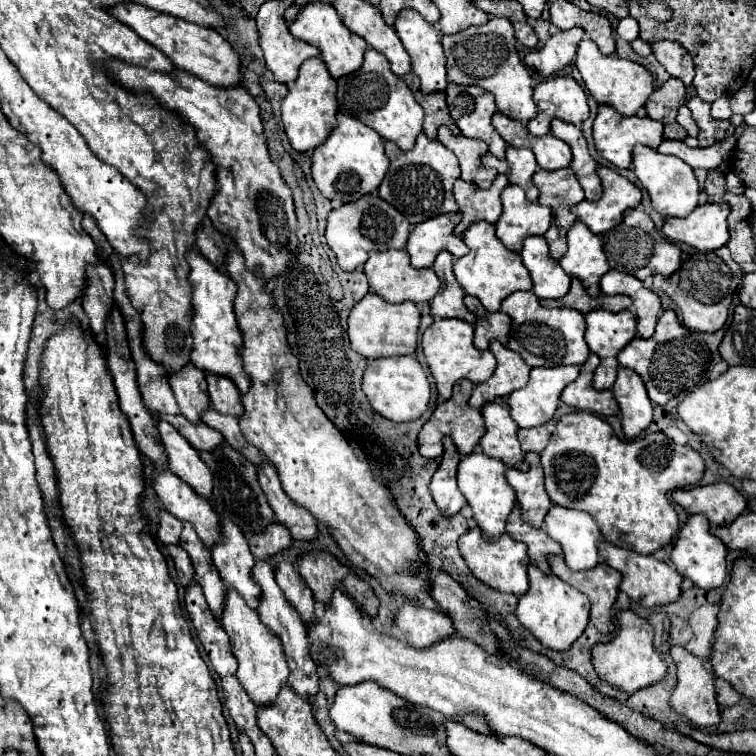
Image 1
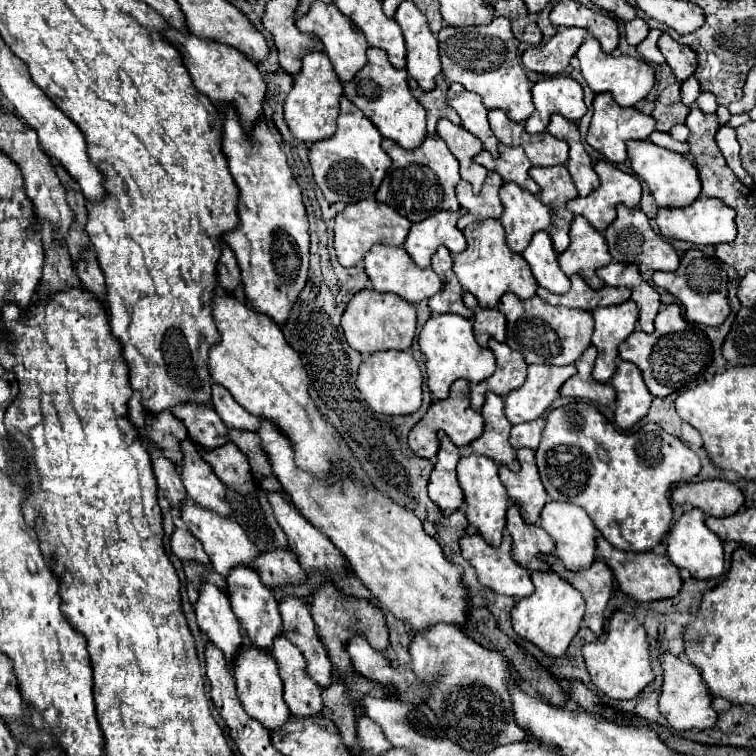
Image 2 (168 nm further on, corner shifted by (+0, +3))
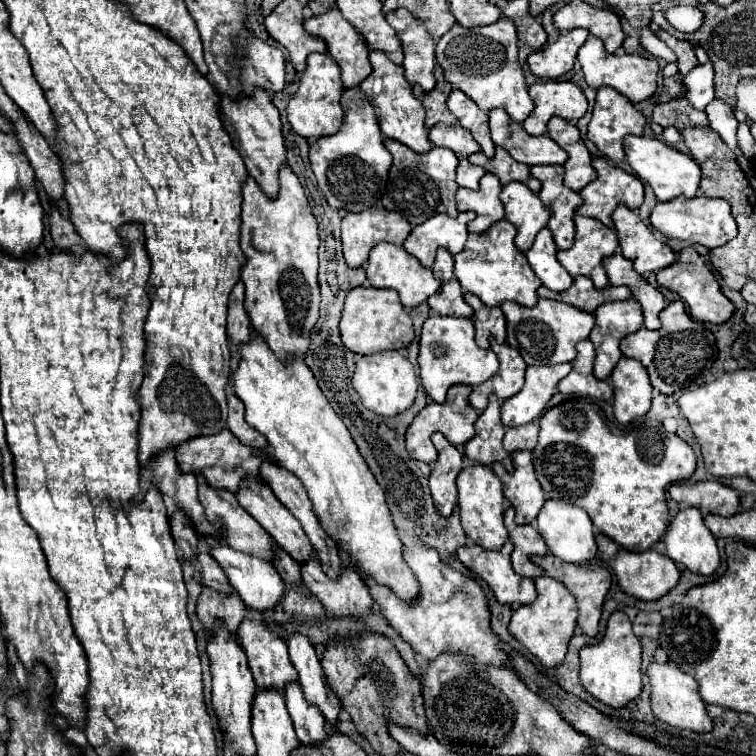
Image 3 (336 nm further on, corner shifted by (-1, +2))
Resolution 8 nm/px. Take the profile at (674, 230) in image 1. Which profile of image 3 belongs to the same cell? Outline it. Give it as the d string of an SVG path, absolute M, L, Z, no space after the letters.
M681 195L671 201L657 203L649 215L649 223L665 237L685 239L689 243L699 243L707 249L721 247L737 235L737 223L731 215L731 205L725 199L709 199L709 197L687 199L685 195Z

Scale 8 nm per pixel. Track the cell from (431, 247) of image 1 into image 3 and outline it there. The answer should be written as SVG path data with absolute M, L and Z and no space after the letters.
M473 211L459 213L459 217L455 219L451 219L449 215L435 215L429 221L417 225L405 239L403 247L411 255L415 255L423 267L431 267L439 247L449 249L453 255L463 251L469 235L467 223L471 219L475 219Z

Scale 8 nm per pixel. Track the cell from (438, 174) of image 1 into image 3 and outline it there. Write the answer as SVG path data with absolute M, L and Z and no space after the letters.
M385 139L385 147L393 155L393 167L389 171L389 183L387 191L383 195L383 207L389 211L401 213L411 225L425 223L429 217L437 213L445 213L449 217L457 217L459 211L455 207L455 169L457 169L457 157L449 149L433 147L429 153L415 153L409 147L401 145L395 139Z

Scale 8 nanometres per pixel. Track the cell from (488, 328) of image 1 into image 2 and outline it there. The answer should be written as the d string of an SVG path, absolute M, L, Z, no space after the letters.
M476 310L474 314L474 334L476 342L480 346L488 346L490 338L496 338L498 342L504 342L506 336L506 318L500 310Z

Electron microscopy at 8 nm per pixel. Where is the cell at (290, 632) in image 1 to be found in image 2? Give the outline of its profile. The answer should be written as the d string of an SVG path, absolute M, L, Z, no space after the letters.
M284 634L276 636L272 654L280 668L284 682L284 700L292 714L320 714L322 712L322 688L306 672L306 660L300 650L288 642Z

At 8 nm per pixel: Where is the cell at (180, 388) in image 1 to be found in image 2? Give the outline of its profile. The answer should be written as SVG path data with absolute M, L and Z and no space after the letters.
M184 402L184 404L176 404L172 408L172 414L184 422L184 426L188 428L190 440L202 444L204 448L212 450L212 448L228 442L228 438L226 438L228 428L220 420L220 416L214 412L212 406Z

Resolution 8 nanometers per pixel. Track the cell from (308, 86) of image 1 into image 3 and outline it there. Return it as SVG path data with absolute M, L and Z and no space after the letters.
M327 53L309 55L307 69L301 75L301 87L287 107L287 117L293 131L307 139L333 135L343 123L343 109L339 105L341 91L343 91L343 83L341 83L341 69L337 61Z

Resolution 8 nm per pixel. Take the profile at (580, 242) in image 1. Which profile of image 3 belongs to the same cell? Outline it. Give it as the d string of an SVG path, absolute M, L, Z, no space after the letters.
M575 215L575 231L573 247L559 251L557 259L573 277L585 275L597 289L601 289L609 283L603 259L617 251L617 233L601 225L597 219L581 215Z

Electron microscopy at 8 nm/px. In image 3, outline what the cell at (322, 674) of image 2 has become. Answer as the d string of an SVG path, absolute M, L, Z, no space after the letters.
M299 633L287 639L287 647L289 647L291 663L299 673L299 685L305 693L305 699L311 705L319 707L327 723L333 727L339 721L341 703L337 695L331 691L331 687L327 685L327 679L323 675L315 647L307 641L307 637Z

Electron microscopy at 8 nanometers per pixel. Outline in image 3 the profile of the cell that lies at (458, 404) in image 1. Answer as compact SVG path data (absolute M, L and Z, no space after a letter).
M453 385L447 393L447 401L445 403L429 403L425 409L419 411L419 415L413 419L413 423L407 429L407 451L413 459L426 462L428 464L436 461L437 451L433 443L431 443L431 433L439 431L445 435L445 439L455 445L461 447L465 445L473 435L475 435L475 421L477 421L477 411L469 405L469 395L471 395L471 387L469 385Z

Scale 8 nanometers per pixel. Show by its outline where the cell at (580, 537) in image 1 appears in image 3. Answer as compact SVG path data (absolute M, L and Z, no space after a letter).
M547 499L543 509L537 515L537 531L545 539L547 547L551 549L551 553L555 557L567 561L567 563L587 563L597 553L593 523L591 523L587 511L583 511L577 505L571 505L571 503L565 503L565 501Z

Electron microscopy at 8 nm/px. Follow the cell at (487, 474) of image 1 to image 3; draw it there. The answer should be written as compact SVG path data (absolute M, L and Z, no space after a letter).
M467 467L457 477L457 493L459 493L459 515L461 527L465 535L479 547L485 549L501 549L507 541L507 529L503 525L503 487L501 481L493 475L491 469L485 467Z

